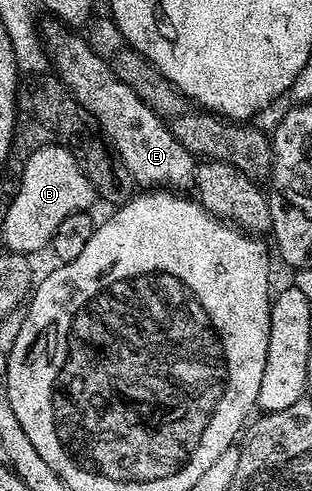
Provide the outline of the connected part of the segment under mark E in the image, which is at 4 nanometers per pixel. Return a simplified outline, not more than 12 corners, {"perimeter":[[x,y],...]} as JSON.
{"perimeter":[[40,25],[49,64],[138,187],[186,191],[196,159],[85,36]]}

